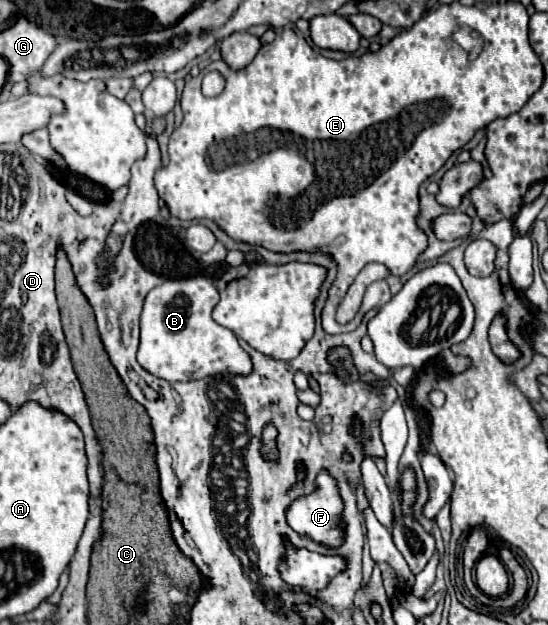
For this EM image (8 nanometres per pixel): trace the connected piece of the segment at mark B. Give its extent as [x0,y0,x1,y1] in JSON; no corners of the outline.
[137,276,253,382]

